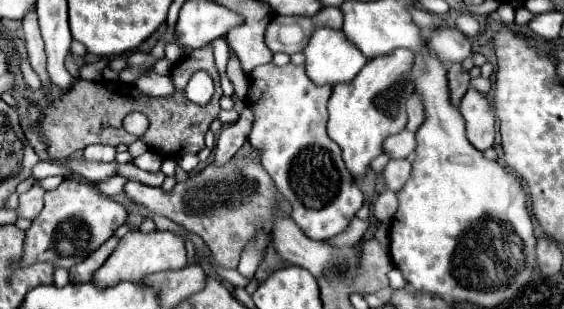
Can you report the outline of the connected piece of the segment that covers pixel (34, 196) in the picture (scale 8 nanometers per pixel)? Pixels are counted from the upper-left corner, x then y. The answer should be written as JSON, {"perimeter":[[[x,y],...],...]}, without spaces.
{"perimeter":[[[34,183],[32,189],[24,195],[20,195],[20,205],[18,205],[18,213],[20,217],[26,217],[26,219],[34,219],[40,211],[42,211],[42,203],[44,203],[44,189]]]}

